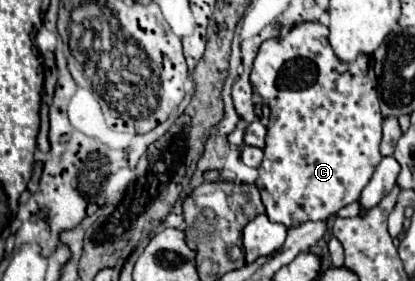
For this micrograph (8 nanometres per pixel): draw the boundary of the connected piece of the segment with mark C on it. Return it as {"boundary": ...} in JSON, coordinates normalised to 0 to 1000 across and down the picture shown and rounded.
{"boundary":[[[728,78],[670,142],[641,142],[627,164],[602,285],[612,320],[627,327],[651,377],[636,569],[622,598],[622,676],[641,733],[641,769],[655,790],[708,811],[742,783],[786,783],[819,740],[858,719],[920,569],[911,534],[920,406],[911,327],[901,320],[906,263],[896,249],[896,206],[867,192],[848,228],[819,221],[795,171],[790,100],[771,78]]]}

